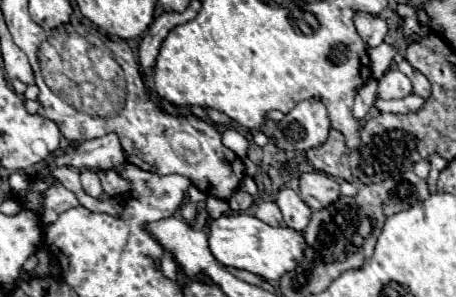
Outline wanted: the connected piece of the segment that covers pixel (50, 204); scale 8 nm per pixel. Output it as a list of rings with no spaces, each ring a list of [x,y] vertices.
[[[53,183],[43,193],[43,199],[45,199],[45,209],[43,209],[43,215],[41,215],[43,225],[51,225],[59,217],[59,213],[79,205],[77,197],[69,189],[65,189],[61,183]]]

